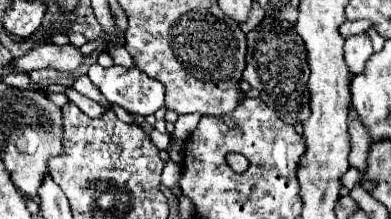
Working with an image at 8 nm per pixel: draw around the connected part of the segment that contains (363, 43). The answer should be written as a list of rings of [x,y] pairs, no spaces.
[[[359,34],[345,40],[345,62],[351,74],[361,74],[365,70],[365,62],[371,58],[373,48],[367,34]]]

